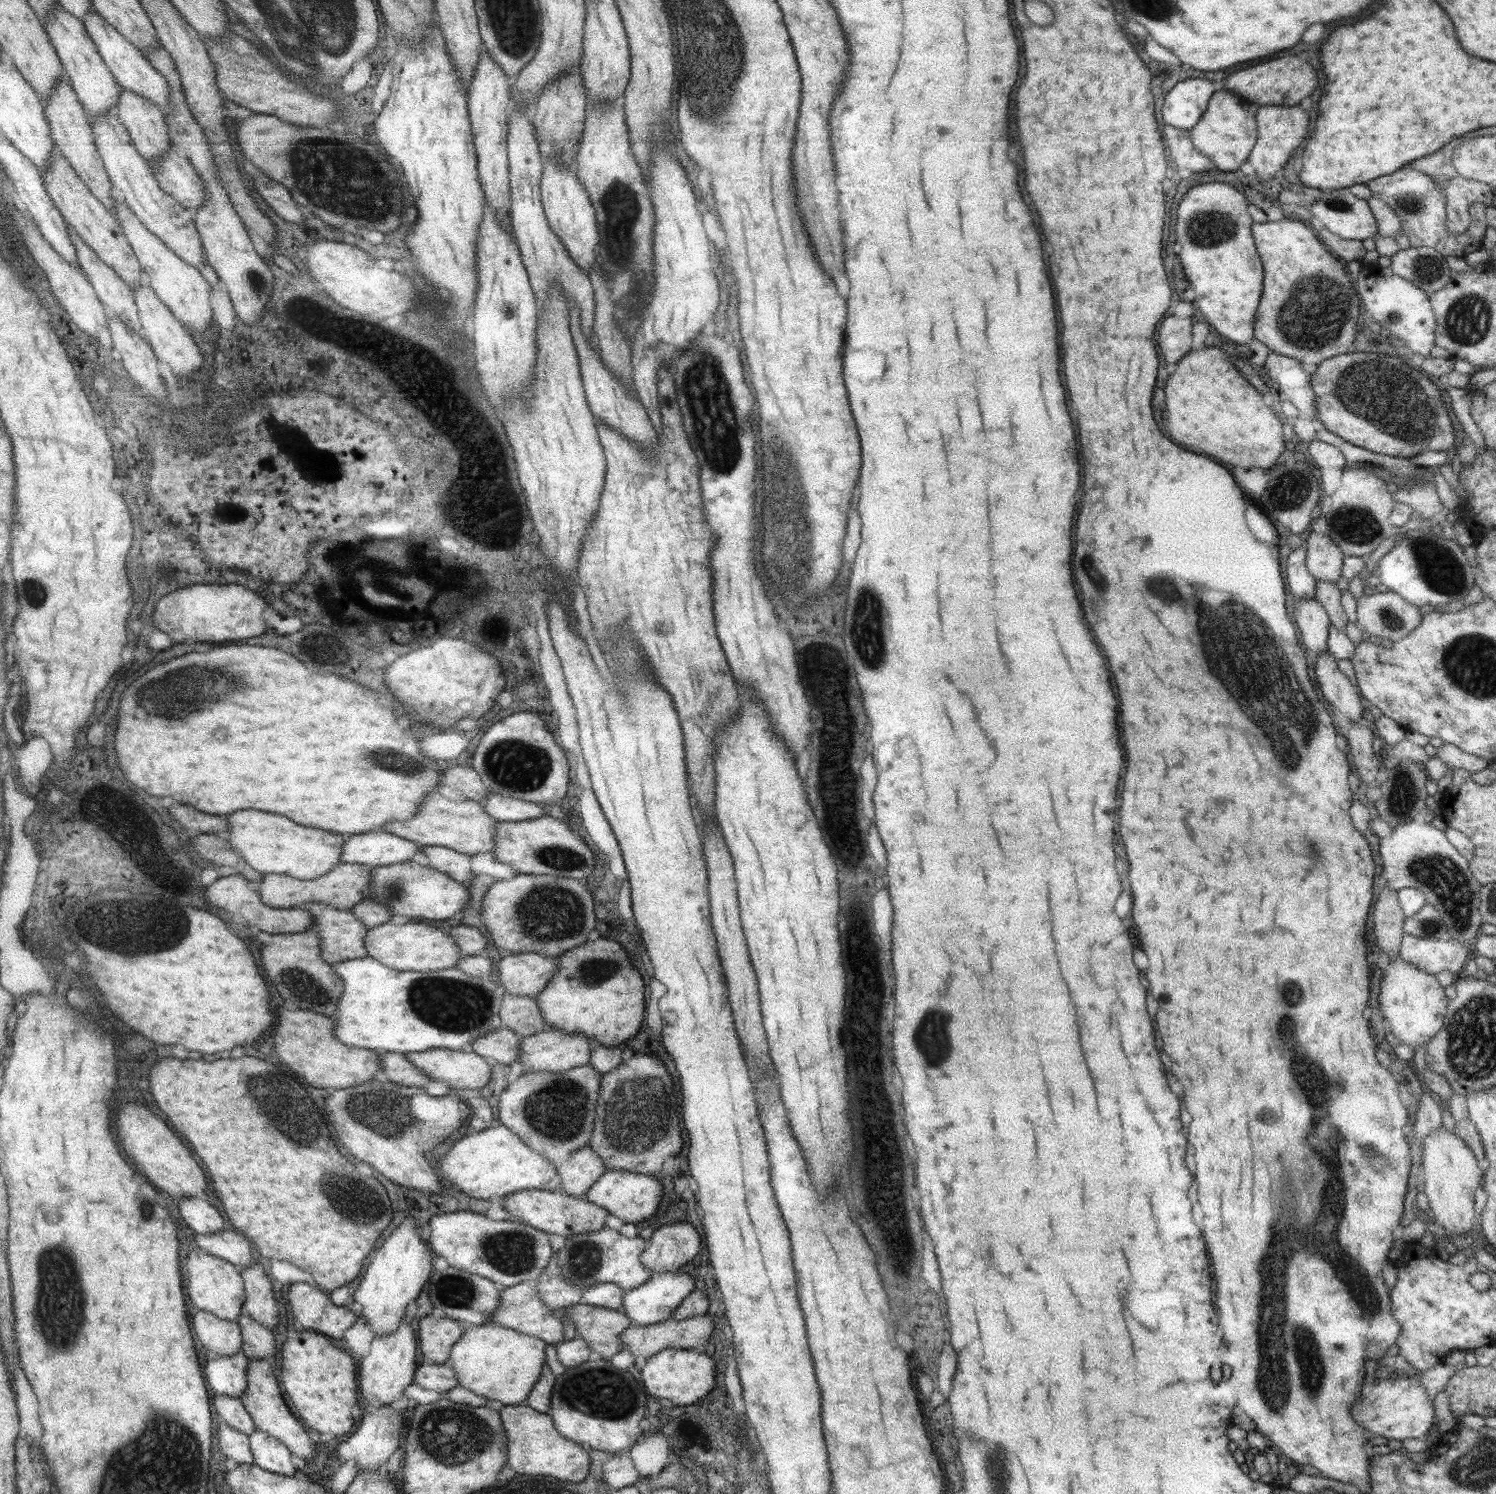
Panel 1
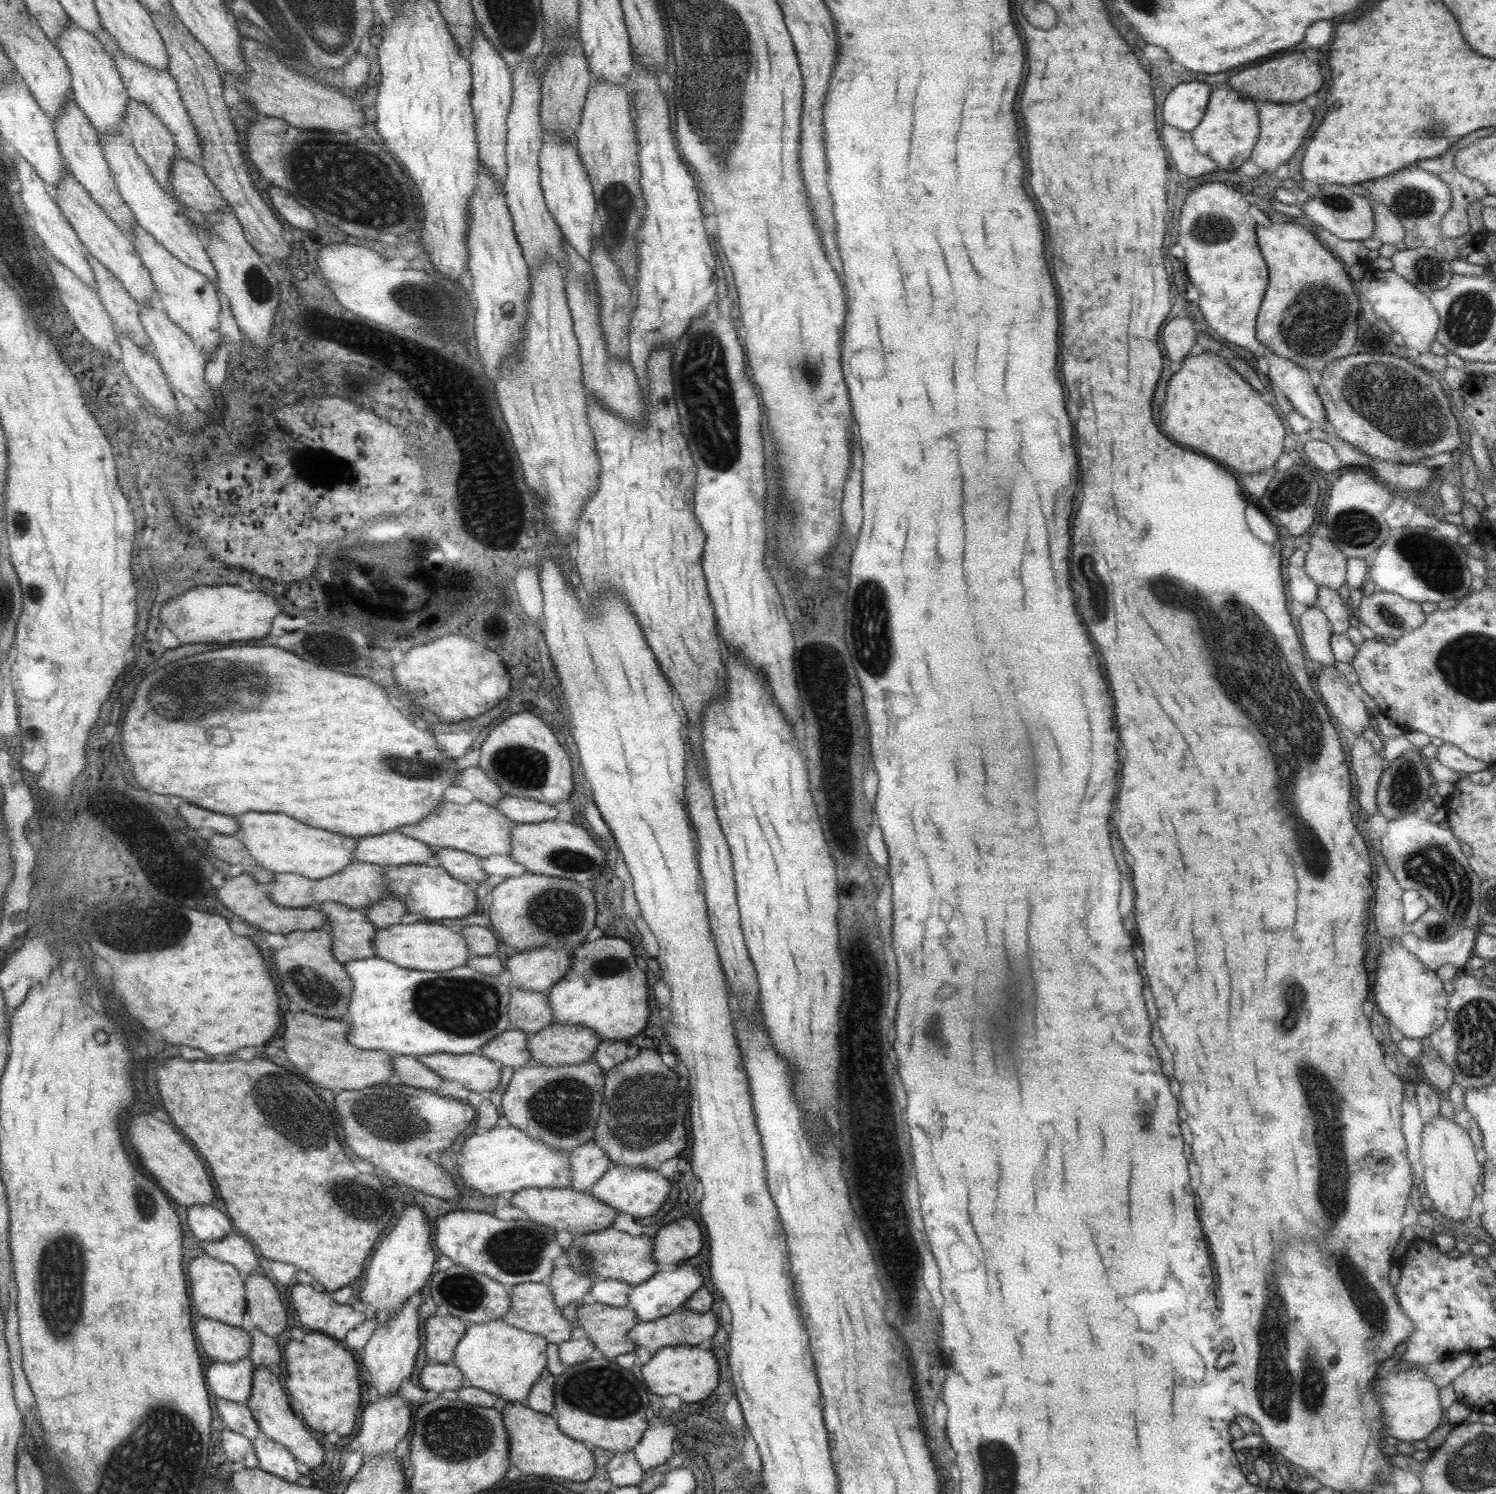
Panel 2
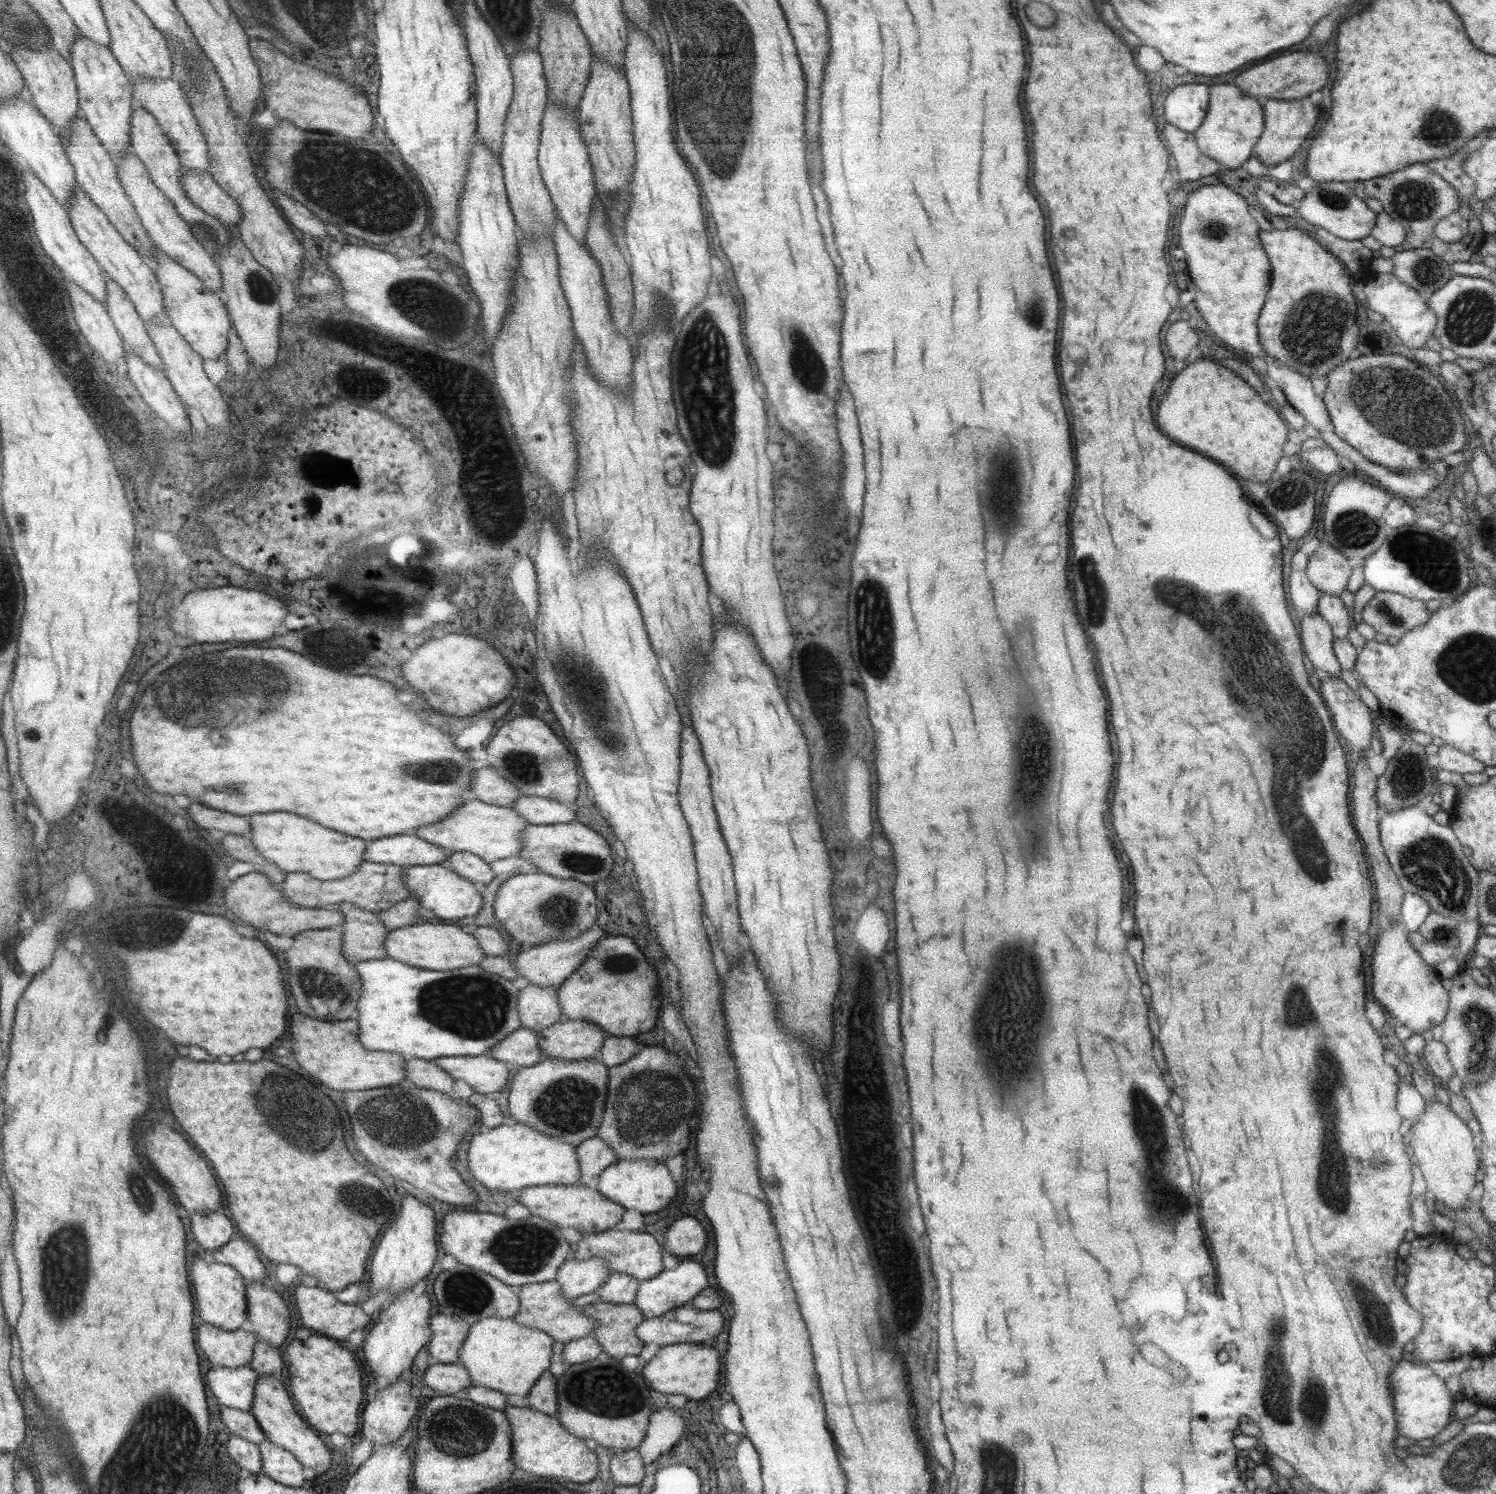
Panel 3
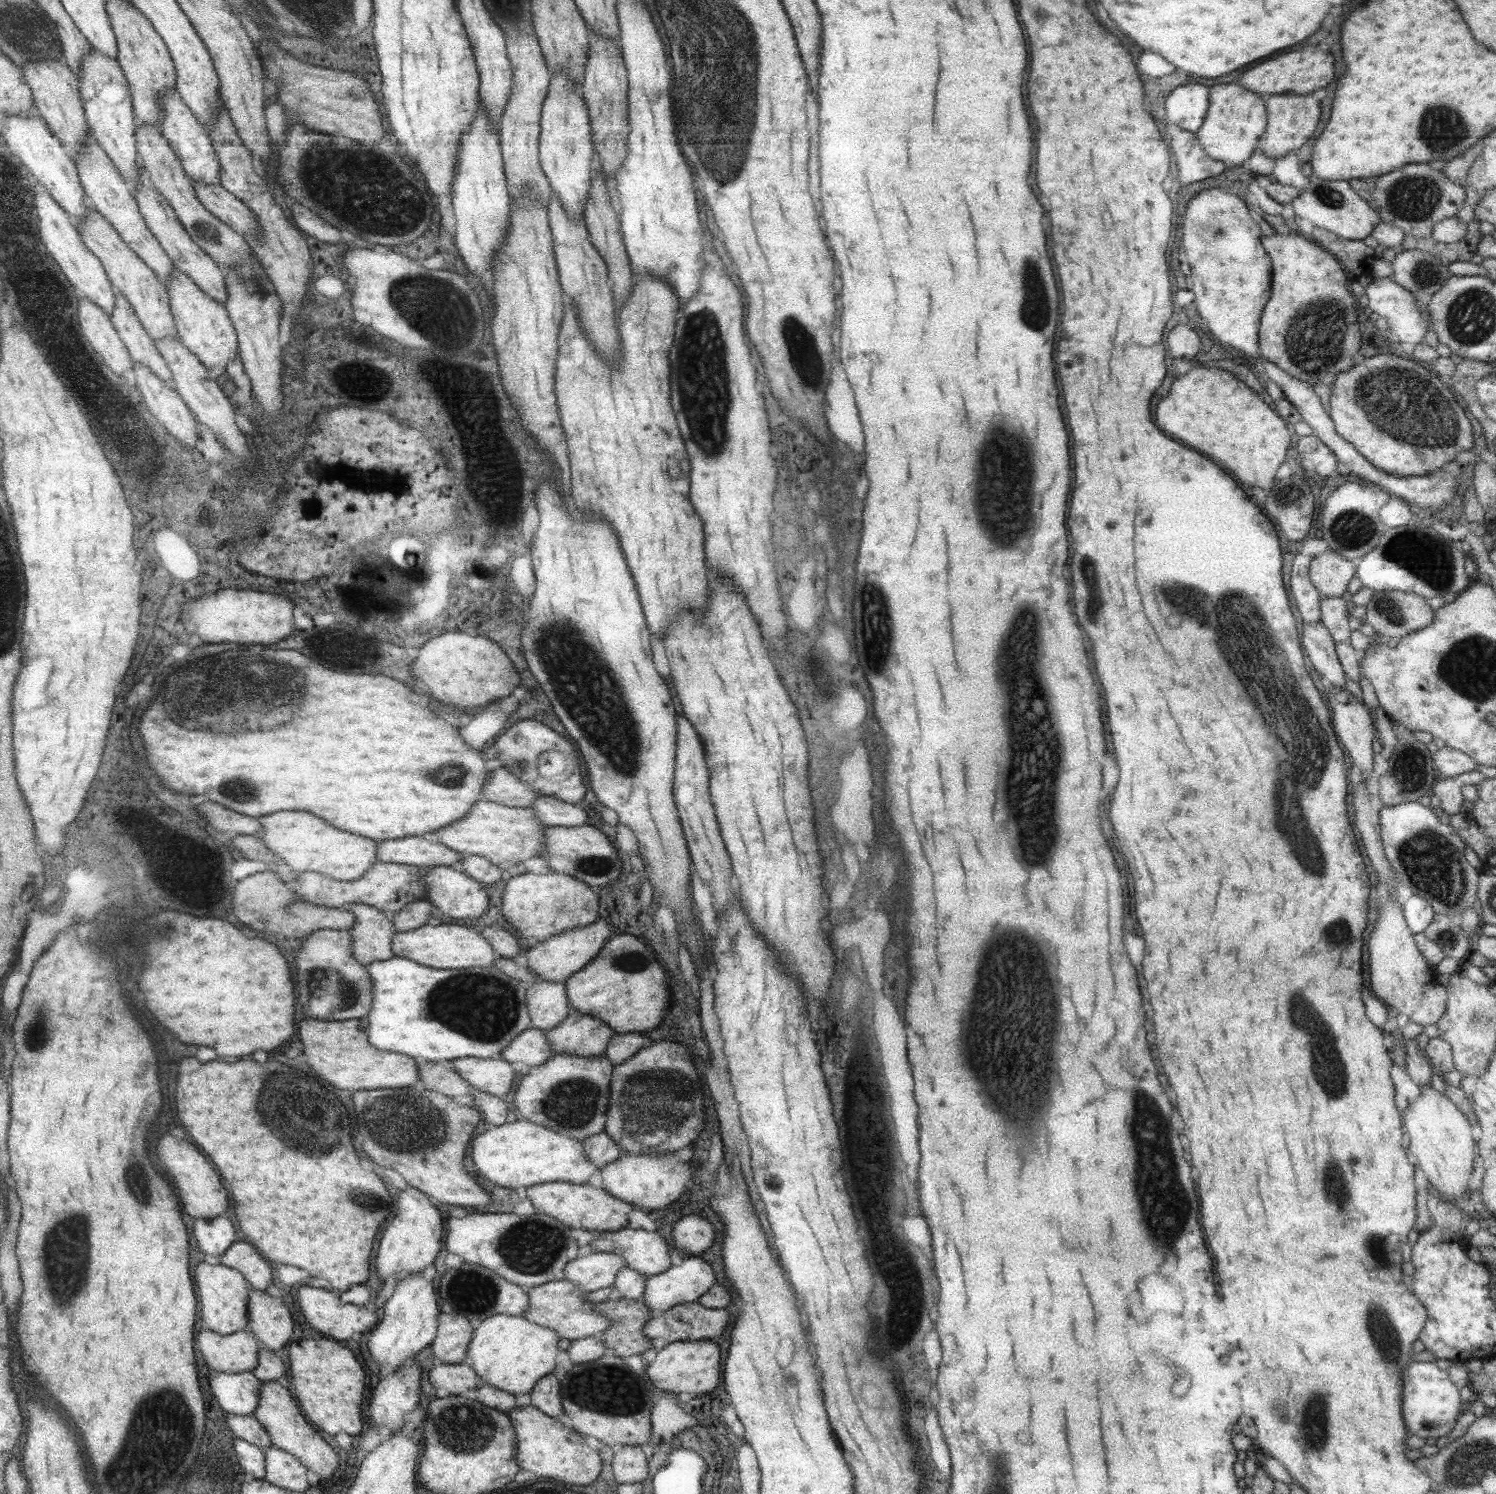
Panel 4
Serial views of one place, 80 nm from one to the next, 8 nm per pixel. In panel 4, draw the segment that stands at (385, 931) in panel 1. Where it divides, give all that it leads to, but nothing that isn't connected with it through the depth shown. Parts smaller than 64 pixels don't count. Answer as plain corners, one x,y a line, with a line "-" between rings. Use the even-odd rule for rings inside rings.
429,922
405,932
394,932
391,937
391,950
395,957
403,957
415,961
417,964
427,965
439,970
460,969
469,967
489,967
497,954
488,945
478,931
469,929
465,925
429,924

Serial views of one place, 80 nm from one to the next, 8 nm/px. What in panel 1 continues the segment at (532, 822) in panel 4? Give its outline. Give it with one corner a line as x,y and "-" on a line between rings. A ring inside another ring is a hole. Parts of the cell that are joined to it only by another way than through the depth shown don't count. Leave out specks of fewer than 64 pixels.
430,792
422,796
415,812
405,820
392,820
382,824
382,831
410,840
421,846
438,846
451,848
455,852
466,855
477,852
490,852
494,847
493,834
495,834
492,816
485,814
479,802
463,800
451,801
438,792

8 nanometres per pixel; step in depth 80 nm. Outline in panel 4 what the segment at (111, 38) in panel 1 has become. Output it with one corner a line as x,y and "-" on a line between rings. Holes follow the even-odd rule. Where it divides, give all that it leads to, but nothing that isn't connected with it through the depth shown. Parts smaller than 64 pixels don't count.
174,86
169,91
162,92
161,129
163,136
178,155
182,168
191,180
205,184
218,183
219,176
221,176
221,165
218,163
210,137

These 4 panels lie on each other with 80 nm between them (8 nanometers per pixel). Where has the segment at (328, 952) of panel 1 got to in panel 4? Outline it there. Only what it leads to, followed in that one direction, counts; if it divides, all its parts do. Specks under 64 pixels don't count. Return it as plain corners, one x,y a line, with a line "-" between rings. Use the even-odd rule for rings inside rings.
347,903
341,908
351,911
354,916
348,931
352,957
359,964
366,965
394,956
390,942
395,930
388,913
361,903

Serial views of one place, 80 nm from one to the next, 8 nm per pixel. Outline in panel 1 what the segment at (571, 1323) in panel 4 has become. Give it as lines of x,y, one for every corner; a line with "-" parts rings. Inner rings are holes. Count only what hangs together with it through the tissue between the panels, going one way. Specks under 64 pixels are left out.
533,1282
517,1283
504,1287
499,1293
499,1306
489,1316
488,1322
510,1328
519,1334
534,1336
548,1344
558,1344
562,1340
561,1320
555,1318
552,1312
541,1302

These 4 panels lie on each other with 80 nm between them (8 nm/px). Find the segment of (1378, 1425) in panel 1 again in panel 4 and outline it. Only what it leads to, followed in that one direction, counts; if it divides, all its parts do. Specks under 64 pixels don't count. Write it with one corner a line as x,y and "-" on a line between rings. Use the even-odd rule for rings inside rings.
1409,1361
1400,1379
1401,1416
1408,1435
1437,1439
1449,1434
1456,1419
1464,1411
1465,1404
1459,1399
1458,1389
1447,1377
1447,1372
1432,1362

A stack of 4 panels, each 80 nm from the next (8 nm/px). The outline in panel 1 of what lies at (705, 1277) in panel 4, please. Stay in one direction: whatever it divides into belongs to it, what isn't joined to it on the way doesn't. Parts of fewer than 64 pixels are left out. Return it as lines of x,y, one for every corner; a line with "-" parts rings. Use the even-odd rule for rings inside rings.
662,1272
652,1274
643,1284
637,1288
625,1291
622,1296
621,1311
630,1321
631,1326
647,1326
663,1322
672,1316
679,1303
695,1290
693,1278
687,1273

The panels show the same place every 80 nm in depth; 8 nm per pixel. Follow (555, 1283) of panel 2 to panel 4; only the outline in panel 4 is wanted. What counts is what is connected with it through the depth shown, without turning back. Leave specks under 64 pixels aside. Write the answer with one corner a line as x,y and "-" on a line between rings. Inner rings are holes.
612,1252
592,1253
564,1264
562,1279
575,1284
578,1292
587,1294
611,1286
623,1266
622,1256

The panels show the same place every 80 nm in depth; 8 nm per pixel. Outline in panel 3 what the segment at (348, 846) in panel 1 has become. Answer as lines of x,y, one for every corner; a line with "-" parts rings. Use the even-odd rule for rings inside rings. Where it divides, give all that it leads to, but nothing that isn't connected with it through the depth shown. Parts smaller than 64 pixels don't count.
397,834
366,841
362,860
371,863
412,867
430,865
446,859
448,851
414,834

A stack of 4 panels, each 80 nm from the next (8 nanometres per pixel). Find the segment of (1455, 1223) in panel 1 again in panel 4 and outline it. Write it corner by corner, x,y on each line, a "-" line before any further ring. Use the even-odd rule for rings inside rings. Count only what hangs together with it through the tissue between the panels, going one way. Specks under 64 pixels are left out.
1423,1086
1420,1095
1408,1104
1402,1121
1407,1154
1431,1186
1447,1200
1463,1195
1471,1179
1477,1144
1472,1139
1471,1125
1455,1104
1430,1086

